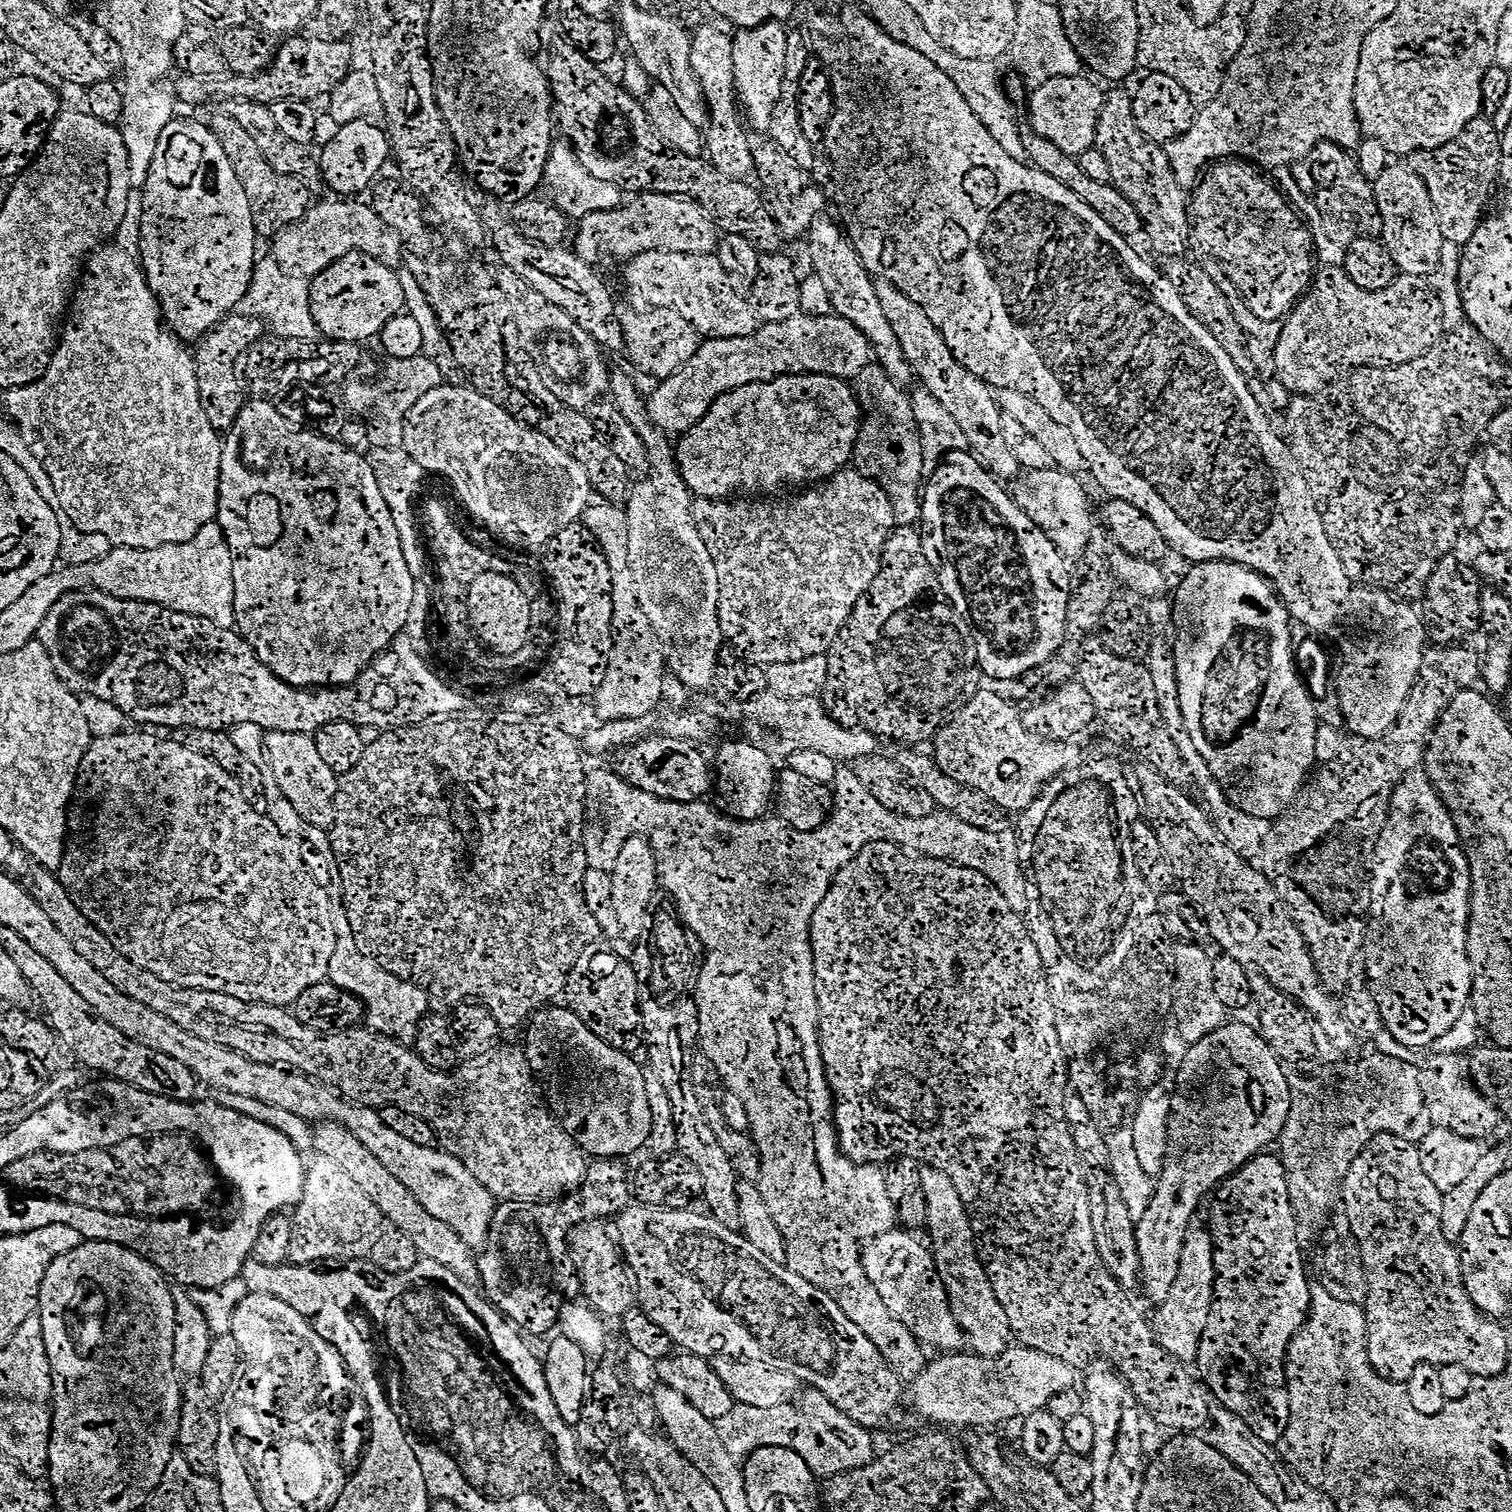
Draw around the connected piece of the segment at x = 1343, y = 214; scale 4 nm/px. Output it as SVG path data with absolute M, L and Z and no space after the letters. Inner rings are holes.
M1322 143L1314 146L1310 154L1299 161L1298 169L1308 181L1305 182L1300 176L1288 176L1282 183L1283 191L1287 199L1297 202L1305 196L1312 200L1304 208L1308 215L1307 223L1320 236L1325 236L1332 244L1346 246L1350 242L1361 238L1376 238L1381 234L1382 212L1381 205L1376 199L1376 189L1373 181L1364 177L1362 169L1356 165L1356 160L1351 151L1346 148L1339 148L1336 144ZM1380 207L1380 208L1379 208ZM1312 224L1313 225L1312 225Z

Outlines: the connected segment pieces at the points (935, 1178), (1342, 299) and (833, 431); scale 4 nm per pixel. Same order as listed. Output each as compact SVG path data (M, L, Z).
M921 1167L922 1190L926 1198L928 1223L926 1232L932 1235L930 1247L936 1258L936 1268L948 1291L948 1301L961 1333L968 1335L967 1346L977 1356L995 1357L1006 1351L1014 1340L1010 1322L1006 1318L1006 1310L1002 1310L1002 1302L992 1289L992 1283L980 1260L976 1246L976 1235L972 1232L972 1221L968 1219L968 1211L958 1198L958 1190L954 1190L954 1182L946 1178L936 1168Z
M1343 267L1324 268L1315 273L1314 279L1307 292L1300 297L1300 303L1288 313L1283 321L1284 329L1276 343L1276 380L1284 388L1289 388L1292 394L1311 394L1320 391L1329 382L1337 379L1341 374L1347 373L1349 370L1358 368L1389 368L1390 366L1398 366L1406 362L1414 362L1414 358L1422 358L1422 354L1426 354L1426 350L1430 350L1441 339L1440 332L1440 304L1436 301L1434 293L1428 289L1429 281L1419 276L1397 275L1395 282L1390 286L1386 286L1386 290L1374 290L1367 292L1358 286L1354 286L1354 282L1350 282L1350 278L1344 272Z
M780 376L777 378L777 380L767 380L761 384L744 385L741 388L734 389L732 392L726 392L724 396L718 397L717 400L713 402L712 409L710 409L710 411L705 414L704 420L700 420L692 429L686 433L683 433L682 439L680 440L684 441L682 441L680 444L680 452L678 451L678 463L682 478L688 483L688 489L691 490L697 497L706 500L726 500L729 498L739 497L741 494L768 494L764 492L776 492L772 494L780 494L783 493L780 492L783 490L783 488L792 488L788 490L800 490L805 486L815 486L825 480L829 480L830 477L834 475L834 473L847 469L849 467L848 459L851 458L852 451L854 451L856 448L856 435L858 435L860 432L860 408L858 405L856 405L856 400L854 397L852 397L852 392L847 388L848 386L849 385L845 383L845 381L838 380L834 376Z

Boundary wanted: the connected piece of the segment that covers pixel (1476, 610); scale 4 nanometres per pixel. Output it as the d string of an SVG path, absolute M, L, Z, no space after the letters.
M1456 554L1443 556L1434 566L1422 593L1422 601L1424 600L1422 619L1427 639L1433 645L1447 646L1475 637L1481 631L1481 595L1482 581L1476 575L1475 567L1471 563L1463 564Z

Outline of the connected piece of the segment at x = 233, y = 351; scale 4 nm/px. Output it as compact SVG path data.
M233 314L216 325L194 348L196 361L196 377L202 410L206 410L206 418L210 418L210 426L221 434L226 434L238 422L238 414L242 414L246 403L245 385L242 383L242 361L246 355L244 344L244 328L253 327L250 316Z

